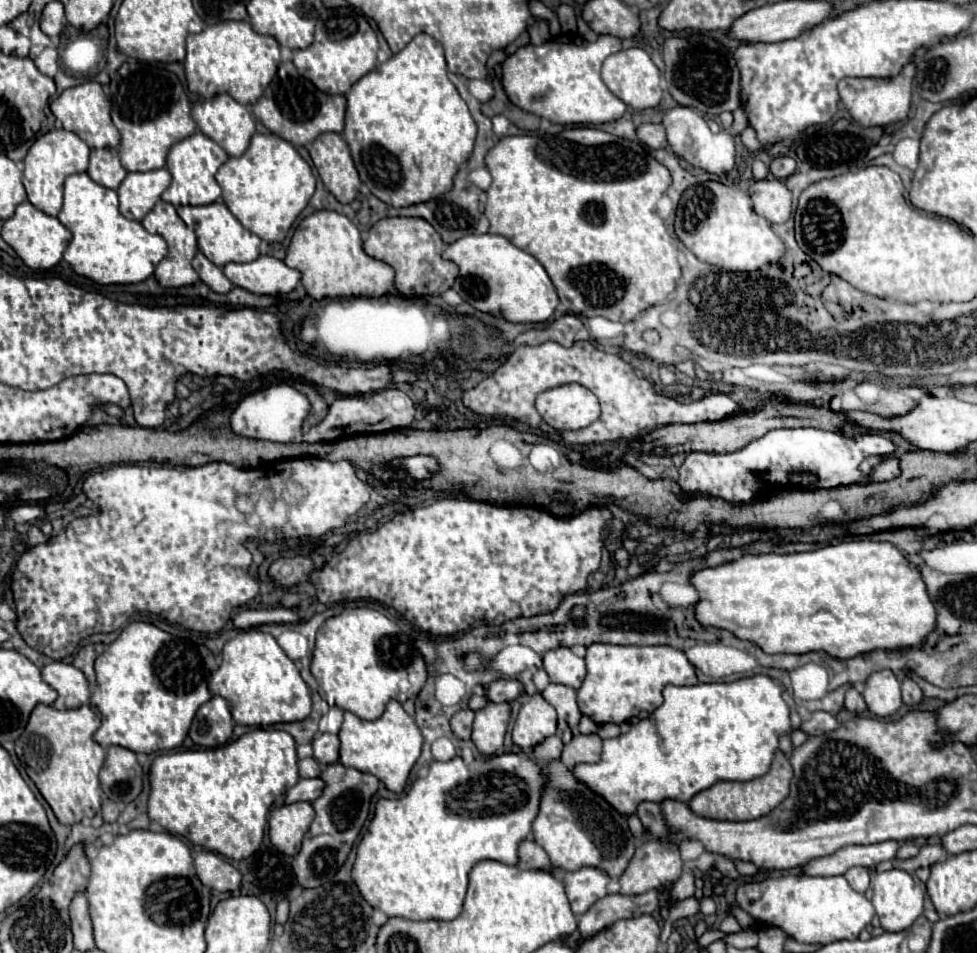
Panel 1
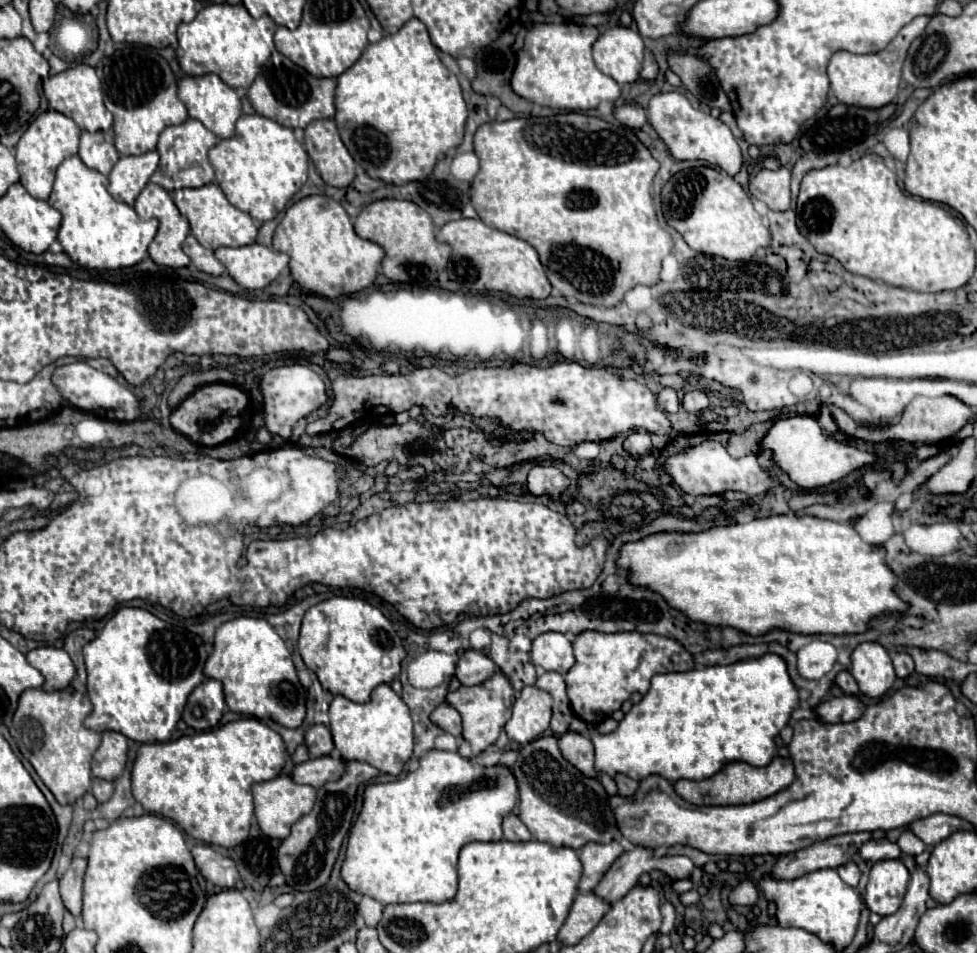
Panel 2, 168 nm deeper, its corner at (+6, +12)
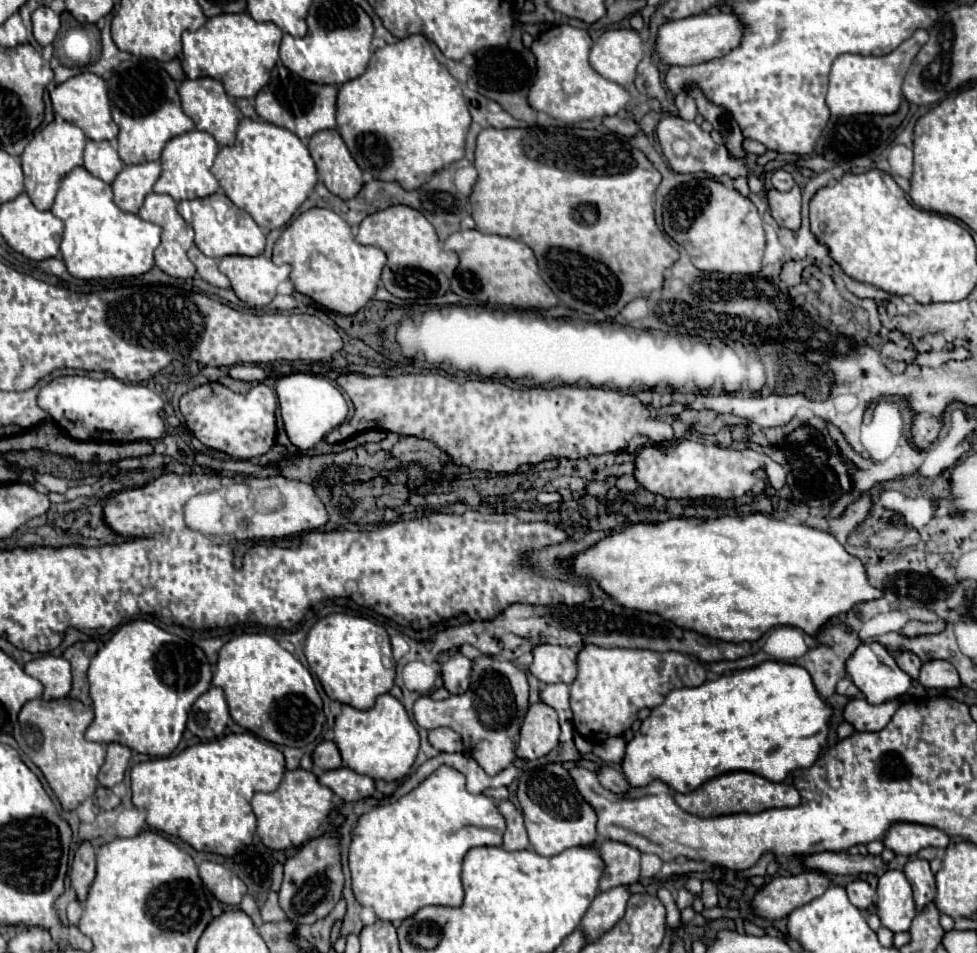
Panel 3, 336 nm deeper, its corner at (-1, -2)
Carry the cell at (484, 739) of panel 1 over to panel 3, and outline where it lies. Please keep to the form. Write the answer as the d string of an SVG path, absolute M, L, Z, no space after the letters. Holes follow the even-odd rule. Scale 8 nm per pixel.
M476 656L472 660L472 682L464 694L448 696L446 700L432 700L420 696L414 702L414 720L420 728L434 730L448 726L462 736L464 754L474 758L488 776L496 776L508 768L516 758L518 732L528 710L528 680L526 672L508 660L494 656Z

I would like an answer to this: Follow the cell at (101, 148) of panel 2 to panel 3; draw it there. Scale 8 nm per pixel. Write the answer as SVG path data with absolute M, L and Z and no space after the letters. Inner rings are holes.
M88 140L84 148L84 168L104 182L112 182L122 170L122 160L112 142Z

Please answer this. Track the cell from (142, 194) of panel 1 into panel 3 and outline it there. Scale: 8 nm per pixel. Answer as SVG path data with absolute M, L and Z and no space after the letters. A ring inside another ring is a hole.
M144 162L144 164L132 164L124 166L122 172L112 182L114 190L114 202L124 212L136 214L144 202L144 198L152 192L152 186L156 184L162 168L160 162Z

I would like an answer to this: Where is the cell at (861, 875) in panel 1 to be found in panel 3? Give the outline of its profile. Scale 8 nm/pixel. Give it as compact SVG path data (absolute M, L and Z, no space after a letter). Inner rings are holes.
M854 880L846 886L846 892L848 892L848 898L850 902L860 908L860 910L868 910L874 902L874 896L876 892L870 888L870 884L866 880Z

